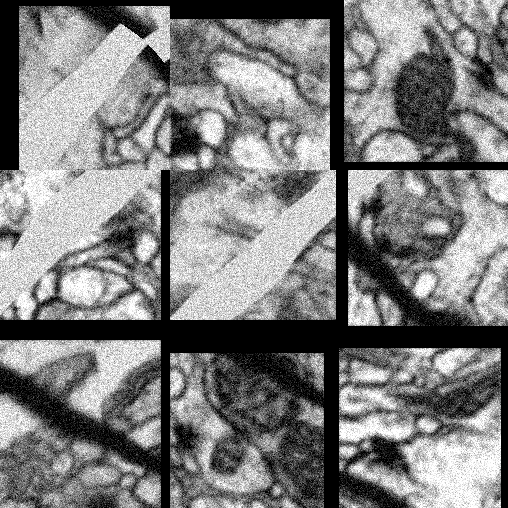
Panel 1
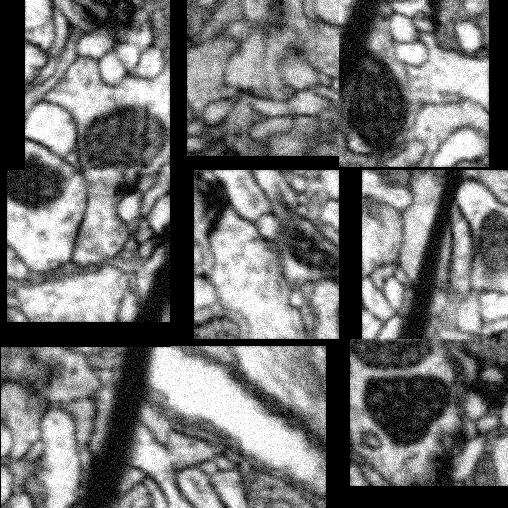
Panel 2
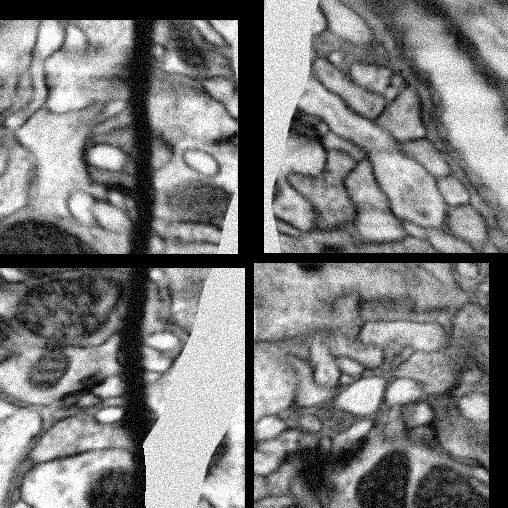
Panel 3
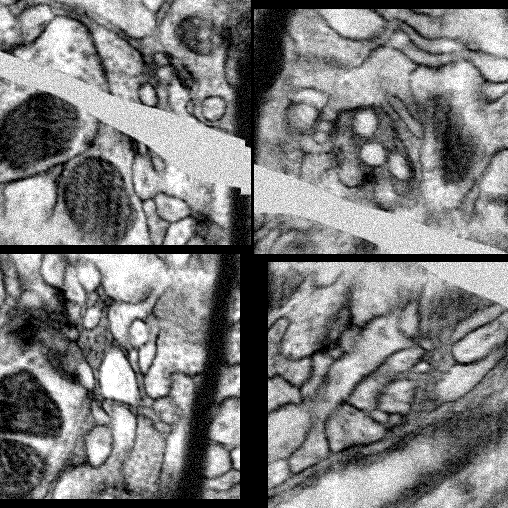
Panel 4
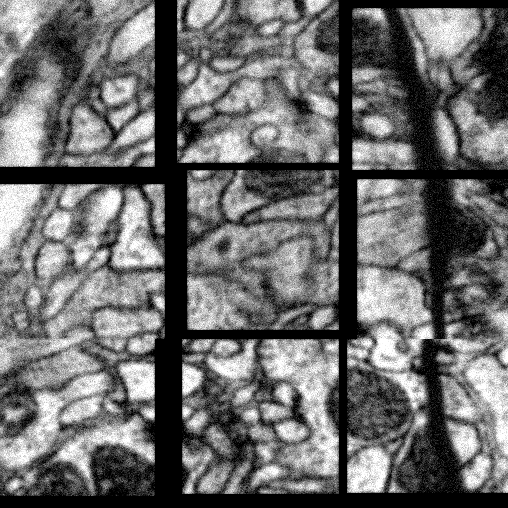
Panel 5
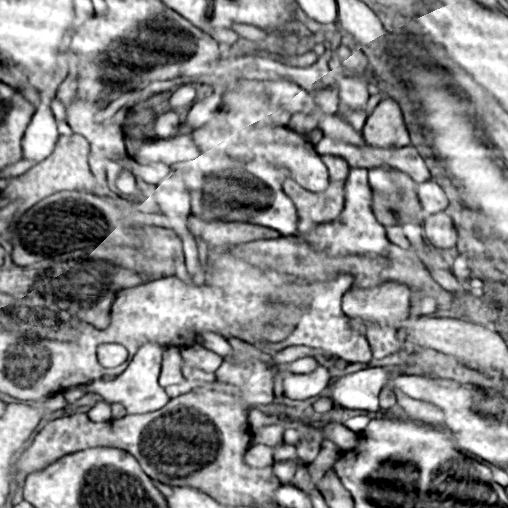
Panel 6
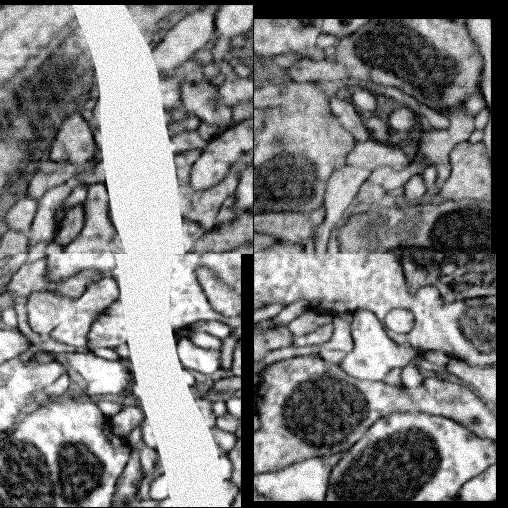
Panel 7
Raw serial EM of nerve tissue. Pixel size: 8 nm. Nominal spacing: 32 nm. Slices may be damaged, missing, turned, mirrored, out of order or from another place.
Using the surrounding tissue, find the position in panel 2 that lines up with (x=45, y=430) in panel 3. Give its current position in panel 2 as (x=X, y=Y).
(x=107, y=262)

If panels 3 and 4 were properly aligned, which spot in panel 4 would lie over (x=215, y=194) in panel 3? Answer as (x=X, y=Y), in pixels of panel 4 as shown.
(x=290, y=281)

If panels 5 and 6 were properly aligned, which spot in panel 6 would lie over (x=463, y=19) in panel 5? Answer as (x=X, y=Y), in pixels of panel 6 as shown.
(x=12, y=26)

